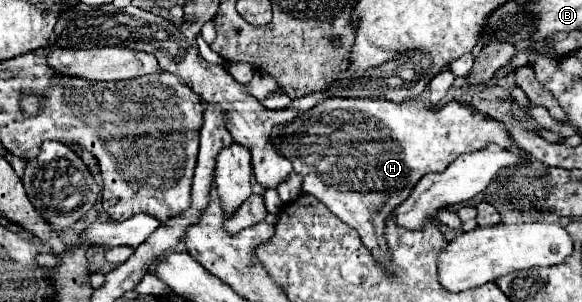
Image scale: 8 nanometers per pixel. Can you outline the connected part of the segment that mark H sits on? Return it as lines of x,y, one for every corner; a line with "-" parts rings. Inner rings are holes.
328,98
314,108
304,110
292,122
282,124
280,152
286,156
294,170
302,174
302,190
322,200
344,224
358,230
362,242
374,252
376,260
386,260
388,248
384,242
384,220
400,202
410,196
414,184
430,172
444,172
454,156
474,152
482,144
502,144
514,148
502,122
490,120
484,114
466,108
460,102
448,102
442,108
428,108
420,98
404,100
402,104
386,98

